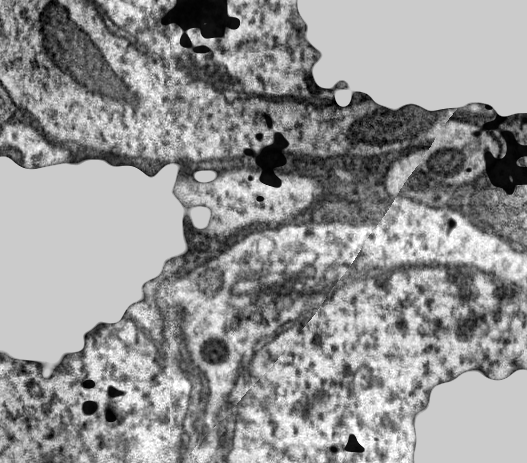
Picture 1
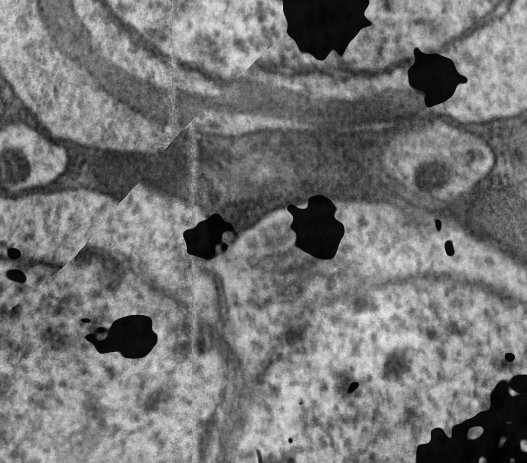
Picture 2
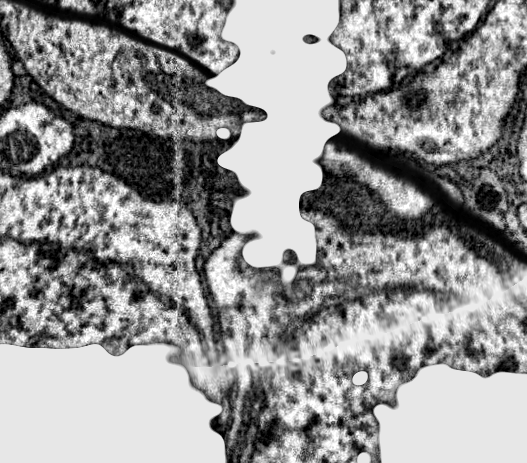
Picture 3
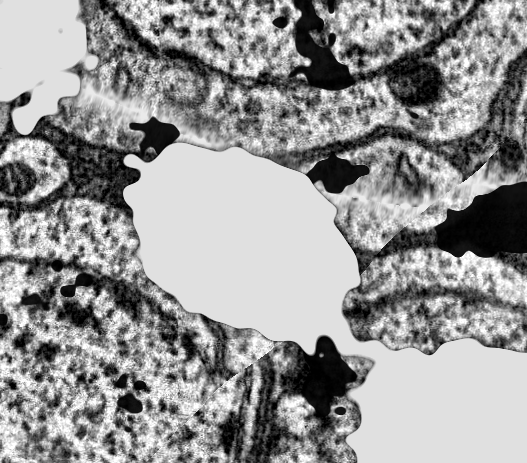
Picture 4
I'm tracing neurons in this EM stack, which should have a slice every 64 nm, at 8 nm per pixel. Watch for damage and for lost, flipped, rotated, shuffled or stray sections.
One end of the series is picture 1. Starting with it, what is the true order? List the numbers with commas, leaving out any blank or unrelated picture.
1, 2, 3, 4

